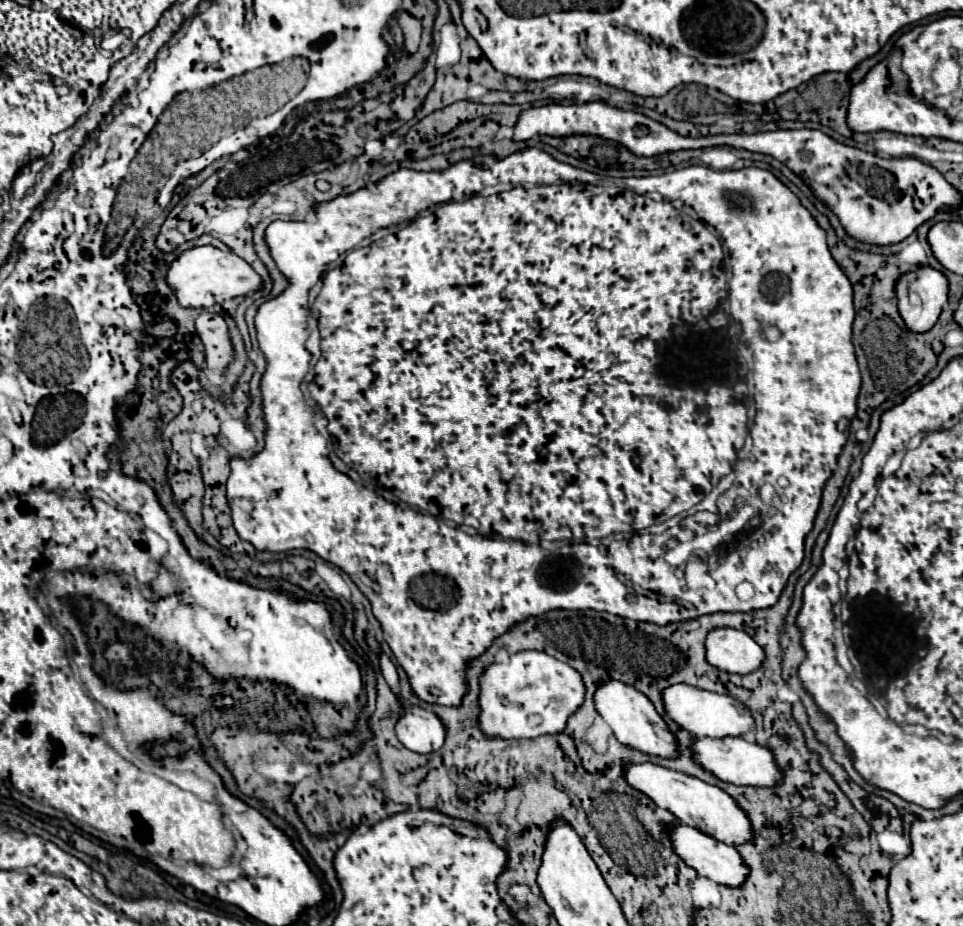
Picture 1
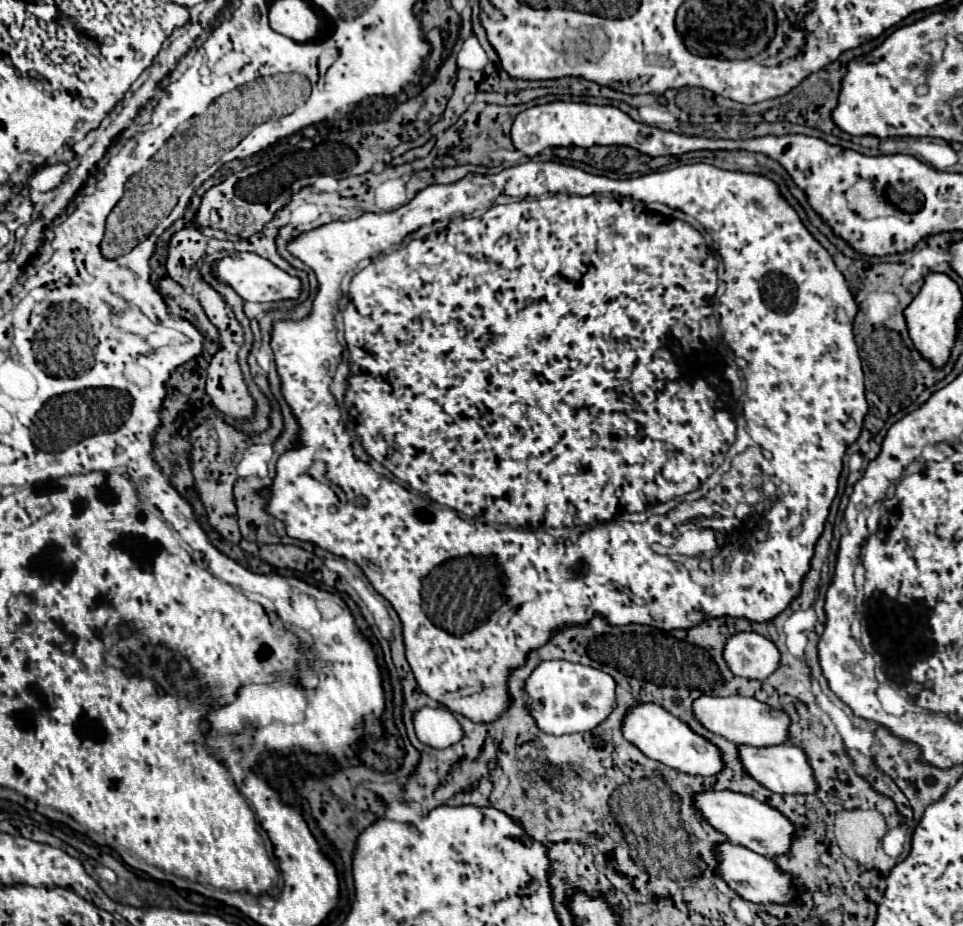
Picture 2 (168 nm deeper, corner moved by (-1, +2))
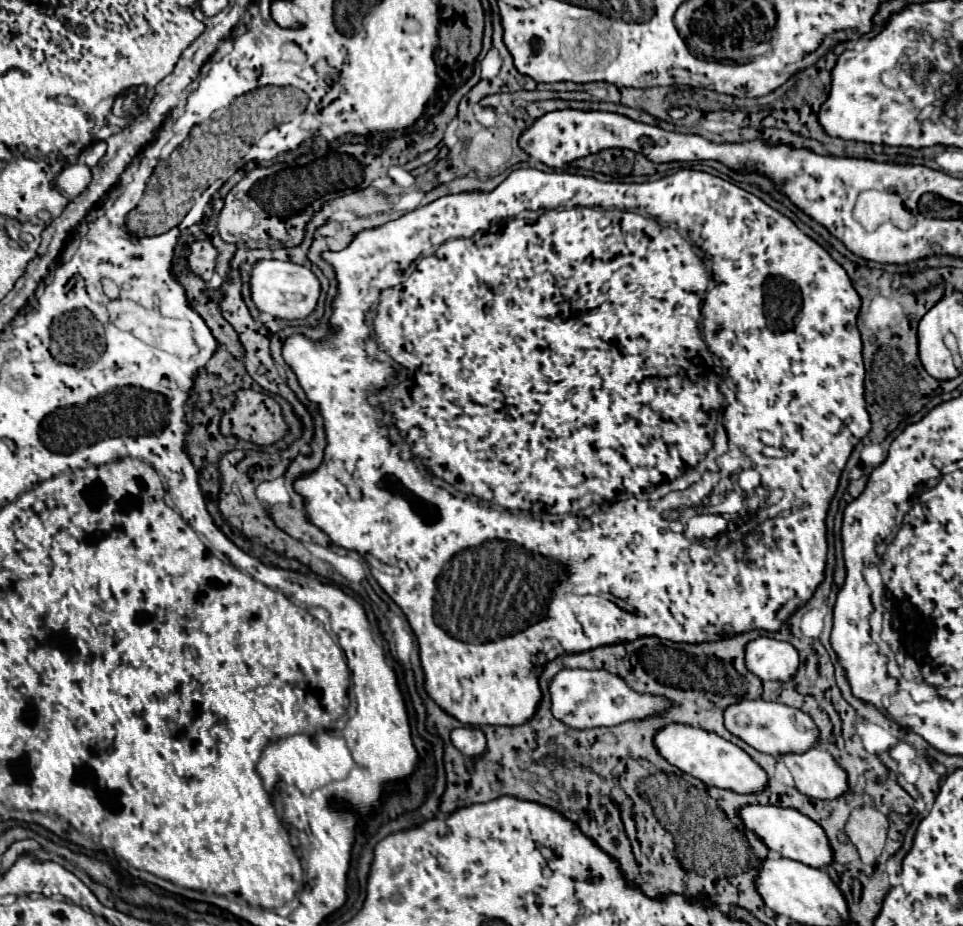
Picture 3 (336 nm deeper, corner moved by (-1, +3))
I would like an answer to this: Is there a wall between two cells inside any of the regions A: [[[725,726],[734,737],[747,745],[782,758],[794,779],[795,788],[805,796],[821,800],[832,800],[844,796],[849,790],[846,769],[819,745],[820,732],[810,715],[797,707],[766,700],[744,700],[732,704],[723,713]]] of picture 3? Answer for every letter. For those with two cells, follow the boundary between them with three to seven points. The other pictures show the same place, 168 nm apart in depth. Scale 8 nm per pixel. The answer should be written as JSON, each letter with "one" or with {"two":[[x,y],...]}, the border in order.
{"A":{"two":[[818,745],[810,747],[802,753],[786,753],[782,758]]}}

